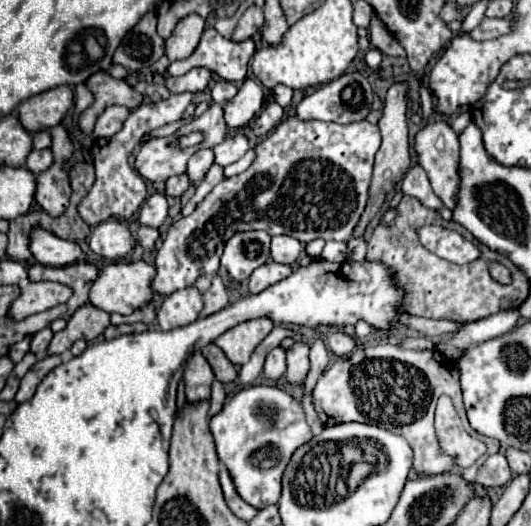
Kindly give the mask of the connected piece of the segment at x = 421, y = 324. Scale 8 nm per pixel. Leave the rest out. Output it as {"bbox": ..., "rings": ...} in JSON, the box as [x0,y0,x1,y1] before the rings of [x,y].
{"bbox":[401,314,463,338],"rings":[[[407,314],[401,316],[401,324],[431,338],[437,338],[441,334],[453,334],[463,326],[455,320],[431,320],[431,318],[417,318],[417,316],[407,316]]]}

